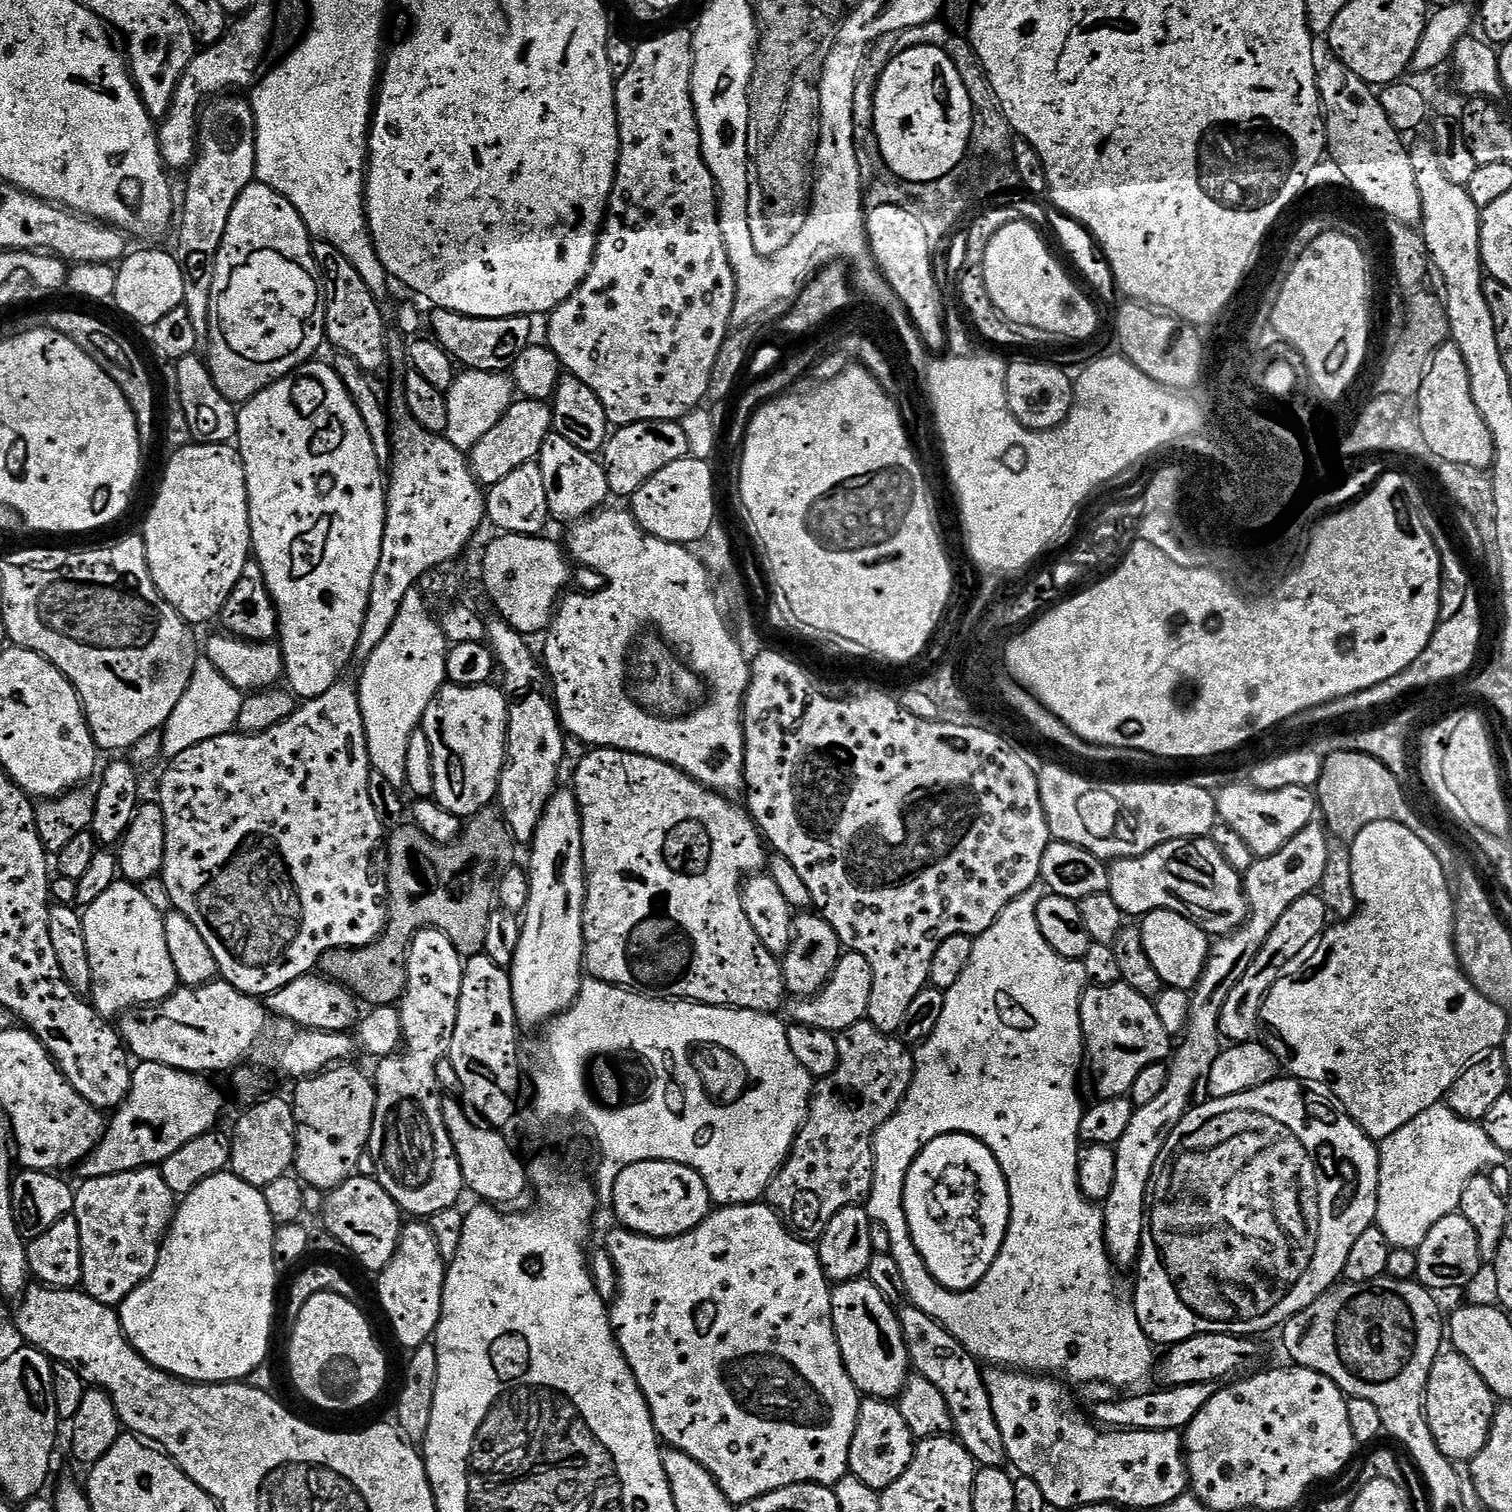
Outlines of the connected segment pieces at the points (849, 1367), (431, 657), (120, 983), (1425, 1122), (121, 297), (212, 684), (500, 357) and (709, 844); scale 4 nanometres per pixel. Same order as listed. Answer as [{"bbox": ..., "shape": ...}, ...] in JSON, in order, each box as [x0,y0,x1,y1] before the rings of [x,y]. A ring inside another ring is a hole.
[{"bbox":[832,1278,910,1401],"shape":[[[867,1278],[845,1280],[832,1288],[832,1325],[838,1338],[840,1353],[846,1370],[854,1382],[857,1392],[868,1398],[891,1401],[899,1397],[900,1391],[910,1375],[908,1347],[904,1341],[904,1331],[900,1325],[897,1309],[889,1304]]]},{"bbox":[359,590,450,789],"shape":[[[416,590],[406,594],[386,638],[382,639],[378,648],[370,654],[369,660],[359,669],[360,713],[364,719],[364,733],[368,743],[368,762],[372,771],[383,774],[398,789],[403,789],[406,785],[406,750],[410,750],[410,738],[423,725],[430,702],[448,680],[446,658],[450,643],[444,636],[441,621],[436,616],[432,617],[432,612],[423,599],[427,600]]]},{"bbox":[83,880,179,1020],"shape":[[[125,880],[112,883],[97,901],[83,909],[92,978],[90,998],[103,1018],[112,1020],[134,1007],[160,1003],[179,987],[166,945],[164,917],[139,885]]]},{"bbox":[1375,1102,1506,1250],"shape":[[[1444,1102],[1418,1114],[1418,1118],[1406,1122],[1402,1130],[1394,1130],[1390,1138],[1379,1141],[1378,1147],[1380,1169],[1375,1227],[1386,1234],[1393,1249],[1419,1250],[1436,1223],[1459,1209],[1466,1182],[1493,1166],[1503,1165],[1506,1160],[1505,1152],[1490,1142],[1483,1123],[1454,1114]]]},{"bbox":[116,248,184,326],"shape":[[[144,248],[141,252],[129,251],[124,259],[119,261],[116,274],[116,308],[136,324],[150,326],[184,303],[182,270],[179,260],[171,251],[163,252],[160,248]]]},{"bbox":[163,658,244,758],"shape":[[[207,658],[197,659],[194,674],[190,678],[190,686],[182,694],[178,706],[174,706],[174,714],[164,724],[163,755],[175,758],[182,750],[190,750],[198,742],[206,742],[210,738],[224,736],[236,728],[238,710],[242,710],[244,696],[211,664]]]},{"bbox":[426,307,533,373],"shape":[[[433,307],[432,317],[426,320],[427,327],[432,327],[431,335],[452,355],[457,365],[474,372],[507,373],[518,362],[518,354],[533,343],[533,321],[527,316],[510,318],[474,318],[451,312],[445,308]],[[464,364],[464,365],[463,365]]]},{"bbox":[576,748,786,1013],"shape":[[[592,748],[585,754],[576,768],[576,801],[580,807],[582,822],[582,842],[584,843],[584,968],[593,980],[607,984],[619,984],[634,992],[653,998],[669,1000],[691,1000],[697,1004],[714,1004],[718,1008],[745,1008],[755,1012],[779,1013],[780,1003],[786,999],[784,991],[784,970],[779,959],[773,958],[770,950],[762,946],[756,937],[746,910],[742,910],[740,889],[749,874],[756,874],[765,867],[764,848],[766,841],[755,820],[743,807],[731,804],[727,795],[712,791],[705,784],[698,783],[672,764],[658,758],[650,758],[633,752],[623,752],[617,748]]]}]

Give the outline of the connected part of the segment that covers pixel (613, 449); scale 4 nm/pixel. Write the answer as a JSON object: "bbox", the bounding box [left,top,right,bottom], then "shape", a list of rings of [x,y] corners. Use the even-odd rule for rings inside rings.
{"bbox":[602,420,688,498],"shape":[[[651,420],[616,428],[609,435],[602,453],[608,491],[613,497],[631,498],[643,484],[654,478],[654,474],[658,474],[658,470],[670,466],[670,462],[683,460],[688,455],[683,423],[675,420]]]}

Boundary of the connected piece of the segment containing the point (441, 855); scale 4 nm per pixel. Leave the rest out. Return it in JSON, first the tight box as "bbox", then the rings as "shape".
{"bbox":[318,806,518,1006],"shape":[[[489,806],[477,812],[465,823],[464,830],[457,840],[450,844],[439,844],[415,826],[401,826],[391,829],[386,840],[388,858],[388,924],[384,932],[367,948],[335,948],[322,954],[318,965],[323,975],[335,983],[344,985],[357,1001],[368,1006],[399,1005],[404,991],[408,988],[408,953],[410,941],[423,928],[436,928],[454,942],[461,957],[479,956],[484,951],[486,942],[486,926],[490,926],[490,918],[494,905],[498,900],[498,885],[502,873],[517,863],[518,845],[512,838],[512,831],[504,820],[504,812],[499,806]]]}

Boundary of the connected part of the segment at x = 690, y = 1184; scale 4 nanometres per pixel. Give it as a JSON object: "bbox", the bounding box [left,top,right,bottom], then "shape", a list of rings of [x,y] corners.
{"bbox":[611,1160,713,1240],"shape":[[[643,1160],[628,1164],[619,1169],[618,1178],[614,1182],[611,1211],[616,1211],[616,1216],[621,1225],[643,1236],[653,1236],[665,1240],[671,1236],[684,1236],[690,1230],[697,1228],[708,1216],[713,1207],[712,1197],[708,1194],[708,1187],[702,1177],[693,1168],[684,1164],[675,1164],[669,1160]]]}

